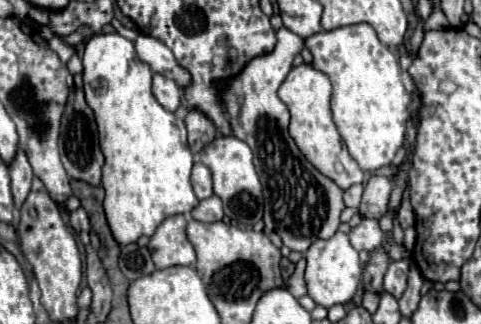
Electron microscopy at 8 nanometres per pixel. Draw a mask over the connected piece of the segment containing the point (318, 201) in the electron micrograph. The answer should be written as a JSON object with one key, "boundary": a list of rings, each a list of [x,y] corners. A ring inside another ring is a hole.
{"boundary":[[[287,27],[277,31],[277,45],[271,53],[255,57],[223,91],[223,105],[231,119],[233,135],[247,143],[253,151],[253,163],[263,185],[265,227],[275,231],[283,245],[291,251],[305,253],[313,241],[329,239],[339,229],[339,215],[345,207],[343,191],[329,177],[317,171],[295,145],[289,135],[289,111],[277,97],[277,89],[285,81],[293,57],[301,53],[305,41]]]}

